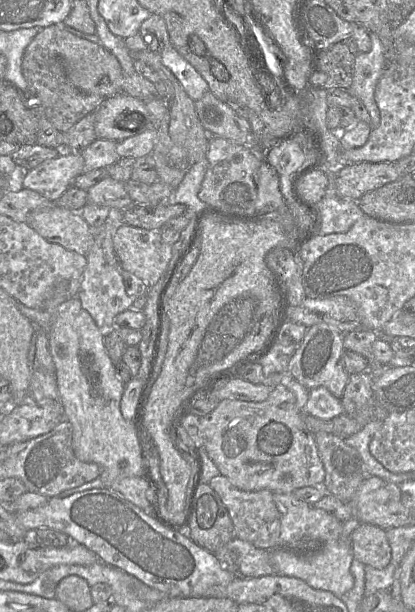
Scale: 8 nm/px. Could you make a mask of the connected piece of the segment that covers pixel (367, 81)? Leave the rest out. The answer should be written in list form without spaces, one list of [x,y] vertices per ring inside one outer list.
[[[369,32],[369,36],[371,49],[356,55],[353,80],[347,91],[363,102],[371,118],[371,129],[374,129],[380,123],[380,112],[374,97],[375,88],[386,68],[386,59],[385,48],[378,35]]]

